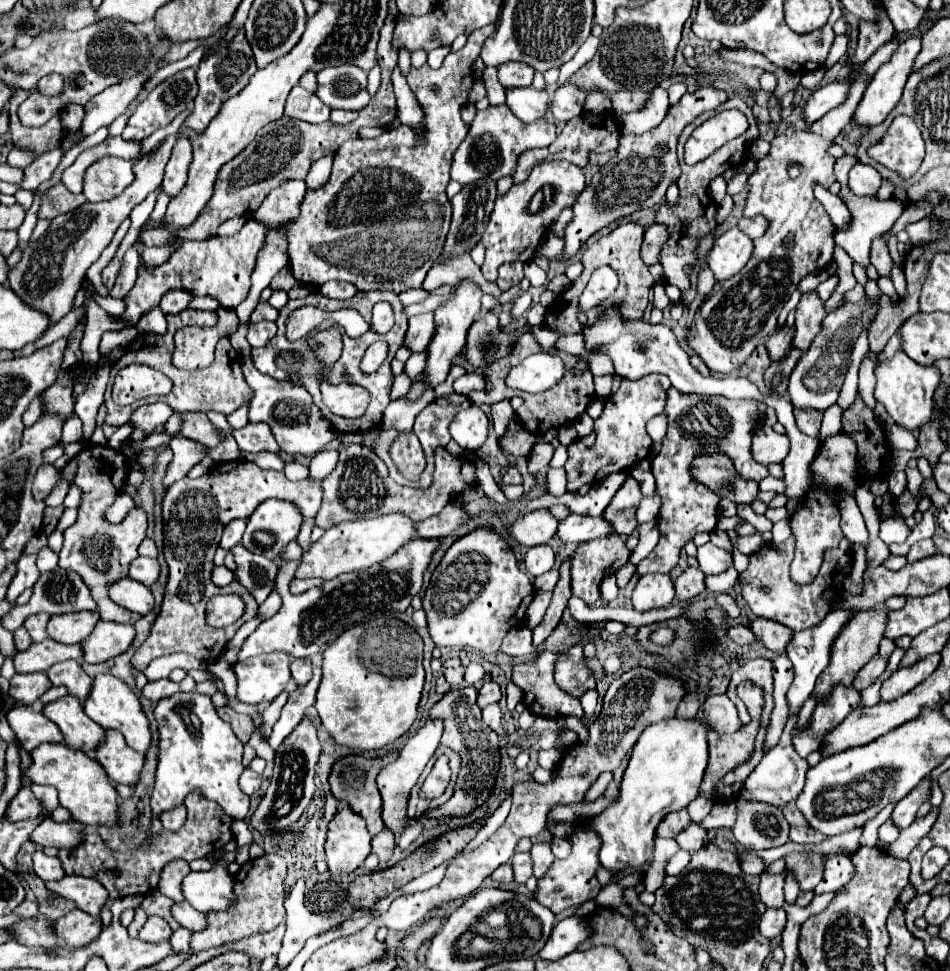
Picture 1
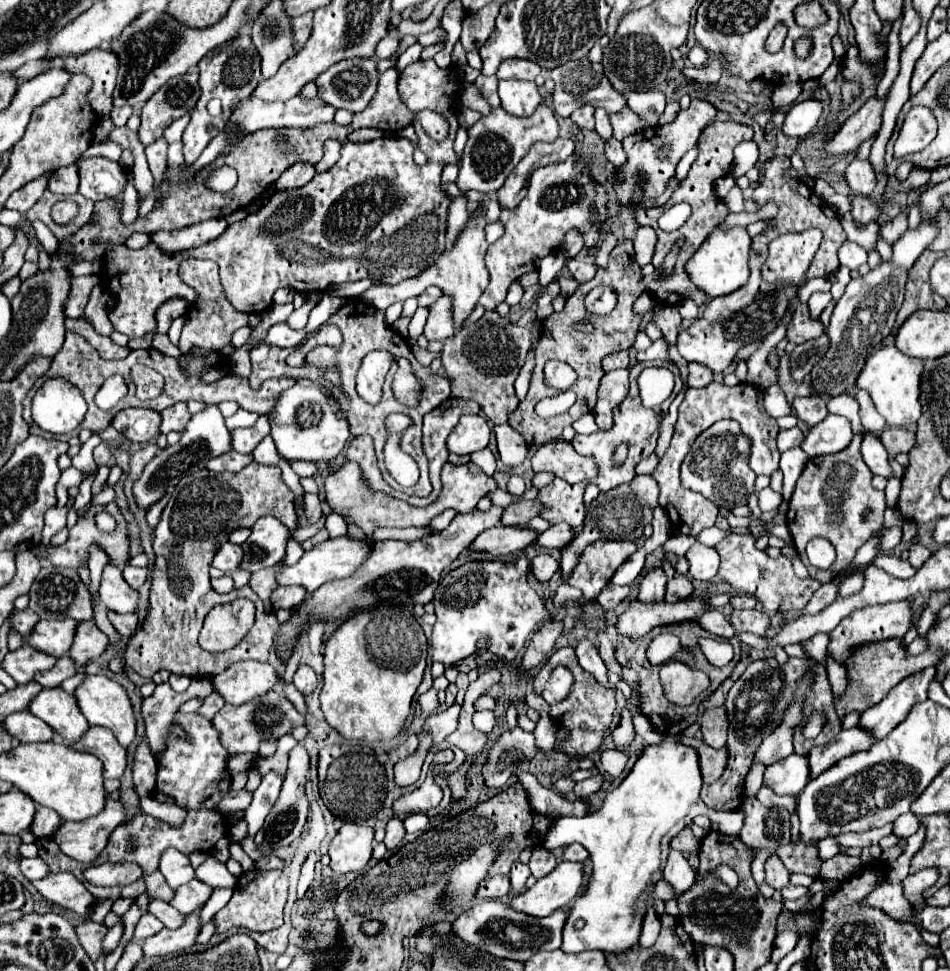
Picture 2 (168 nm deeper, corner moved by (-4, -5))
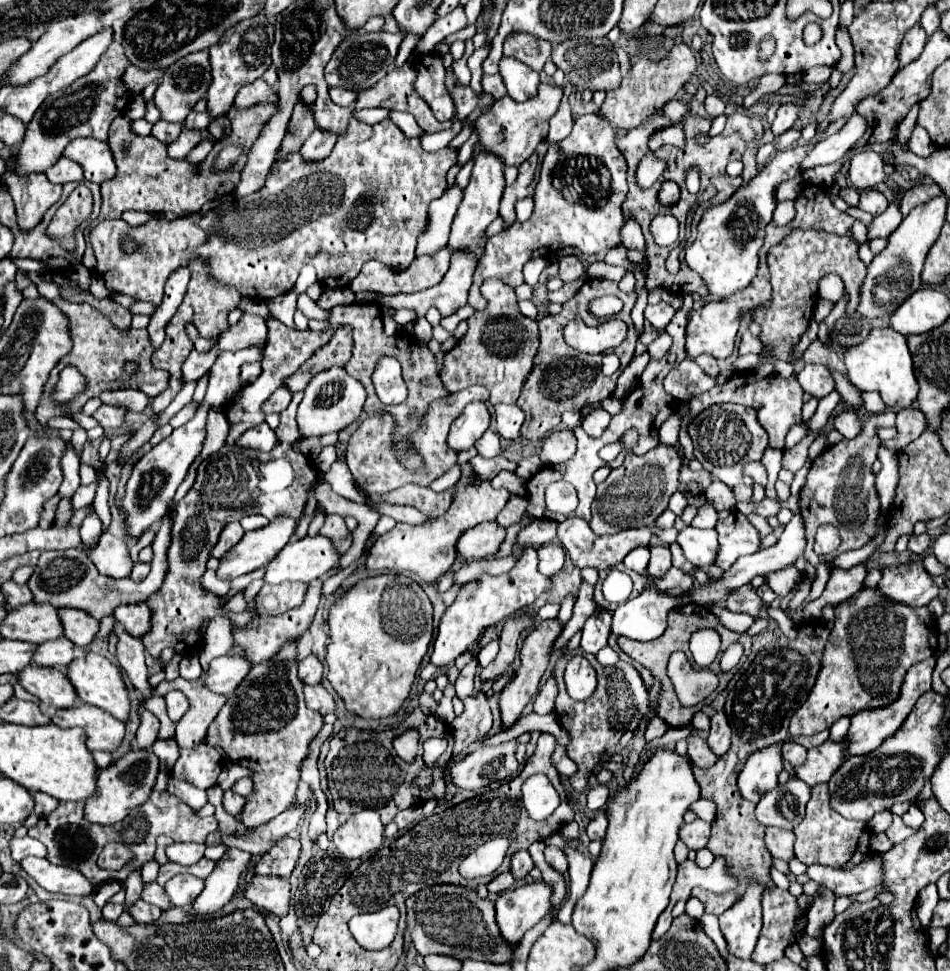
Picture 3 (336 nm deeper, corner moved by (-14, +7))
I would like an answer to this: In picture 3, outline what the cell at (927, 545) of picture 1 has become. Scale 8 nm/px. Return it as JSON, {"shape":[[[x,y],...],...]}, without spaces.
{"shape":[[[920,534],[920,536],[910,536],[910,542],[908,542],[908,550],[914,552],[914,554],[924,554],[926,550],[930,548],[930,536],[928,534]]]}

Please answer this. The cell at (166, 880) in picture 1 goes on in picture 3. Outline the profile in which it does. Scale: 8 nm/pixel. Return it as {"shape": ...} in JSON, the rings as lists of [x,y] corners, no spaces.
{"shape":[[[174,842],[166,848],[166,856],[180,864],[180,866],[192,866],[204,856],[206,846],[204,844],[188,844],[188,842]]]}

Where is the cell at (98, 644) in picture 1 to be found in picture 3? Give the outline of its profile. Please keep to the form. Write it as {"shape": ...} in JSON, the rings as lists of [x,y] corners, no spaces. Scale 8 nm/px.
{"shape":[[[60,610],[62,614],[62,626],[64,626],[64,636],[72,640],[76,646],[86,646],[94,640],[100,622],[86,614],[84,610]]]}

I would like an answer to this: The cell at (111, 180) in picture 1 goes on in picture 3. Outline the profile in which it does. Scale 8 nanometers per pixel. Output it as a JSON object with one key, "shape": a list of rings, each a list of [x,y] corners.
{"shape":[[[76,138],[66,146],[66,158],[72,158],[84,168],[84,178],[88,182],[102,184],[116,176],[116,162],[106,142],[92,138]]]}

